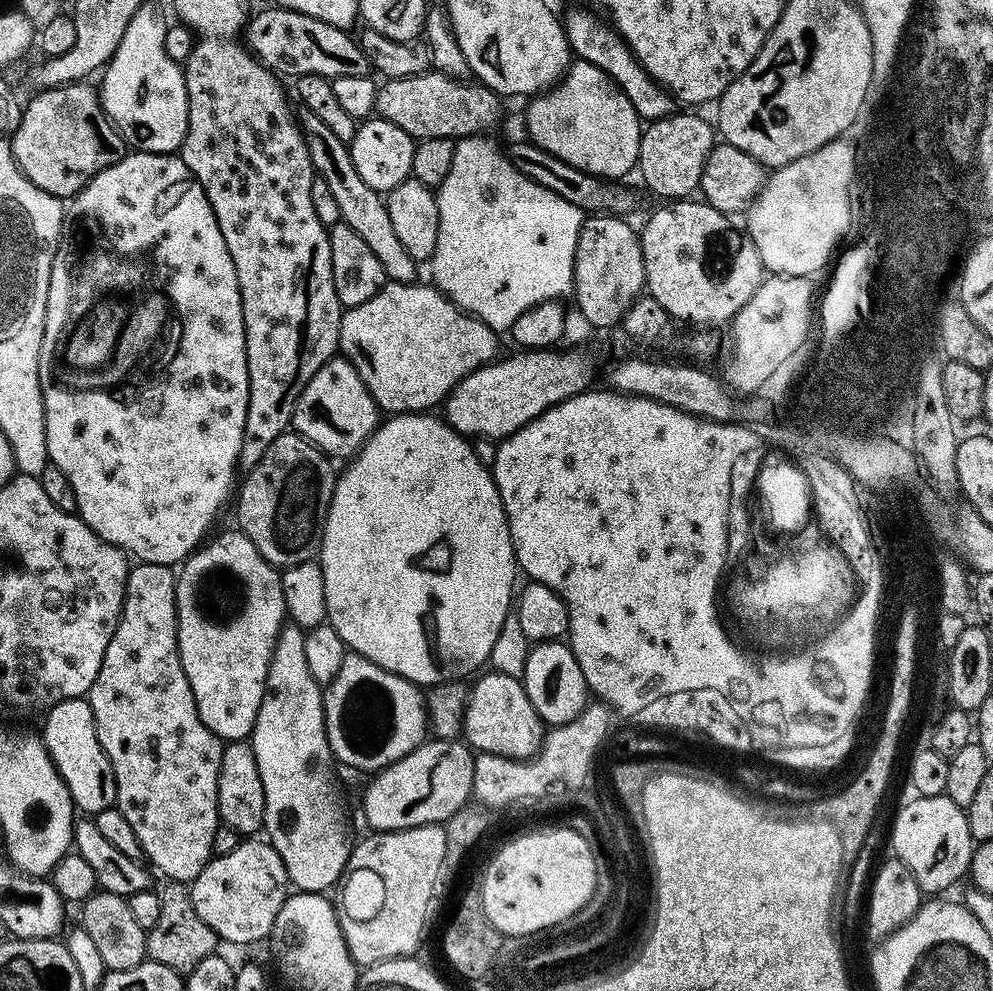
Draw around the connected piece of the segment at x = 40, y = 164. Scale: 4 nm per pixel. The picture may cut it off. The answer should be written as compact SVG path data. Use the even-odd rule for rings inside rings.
M88 82L61 84L58 88L37 91L32 101L23 105L18 130L12 133L12 157L21 172L46 194L71 198L104 168L119 160L126 148L125 137L108 126L103 132L96 124L109 123L101 97Z

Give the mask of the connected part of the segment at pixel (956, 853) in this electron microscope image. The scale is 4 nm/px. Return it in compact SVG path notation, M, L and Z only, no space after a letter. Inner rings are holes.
M916 796L909 804L904 804L896 812L896 821L892 824L892 848L895 859L900 860L908 867L910 874L918 882L921 893L944 894L951 884L965 879L968 867L972 861L974 841L970 834L970 826L965 809L959 808L950 802L948 796Z

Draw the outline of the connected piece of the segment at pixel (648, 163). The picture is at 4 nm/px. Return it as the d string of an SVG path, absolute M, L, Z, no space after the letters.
M677 111L675 114L651 121L640 134L638 173L640 172L645 186L654 195L665 196L663 199L668 202L691 197L699 189L706 158L714 147L713 125L708 125L702 117L695 116L692 113L695 111L680 111L684 112Z

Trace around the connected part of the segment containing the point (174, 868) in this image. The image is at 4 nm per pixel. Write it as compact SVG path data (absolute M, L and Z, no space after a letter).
M140 562L129 571L120 620L86 699L94 714L98 742L114 770L115 807L120 809L122 818L130 822L130 830L134 830L147 863L169 881L196 880L213 859L214 834L222 826L218 810L218 770L225 741L202 722L190 682L182 670L176 621L176 572L171 567Z

